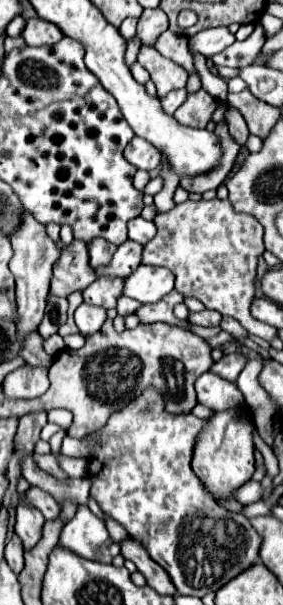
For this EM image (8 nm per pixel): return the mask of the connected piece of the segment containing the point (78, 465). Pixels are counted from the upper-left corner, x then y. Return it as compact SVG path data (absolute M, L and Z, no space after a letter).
M55 453L59 467L63 467L63 471L67 473L67 477L83 477L87 471L87 461L79 459L79 457L65 457L61 453Z

